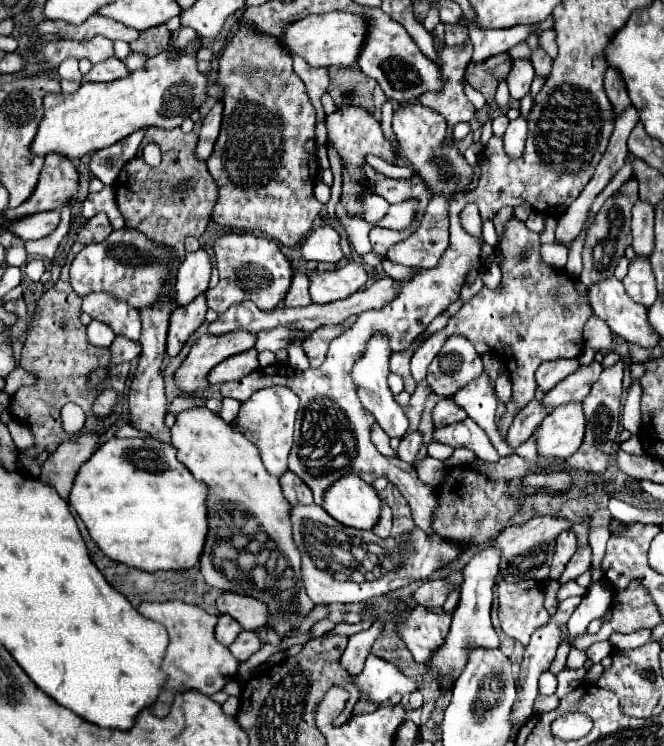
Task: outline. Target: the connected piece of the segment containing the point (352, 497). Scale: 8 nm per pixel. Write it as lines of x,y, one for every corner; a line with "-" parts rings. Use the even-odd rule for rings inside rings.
345,473
323,495
323,509
339,523
371,529
379,519
379,495
359,475

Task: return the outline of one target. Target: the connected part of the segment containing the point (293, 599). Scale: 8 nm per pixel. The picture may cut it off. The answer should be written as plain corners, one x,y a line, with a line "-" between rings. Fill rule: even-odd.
191,407
191,409
187,409
187,411
181,411
179,415
177,415
177,419
175,419
175,425
171,427
171,439
173,439
173,445
175,445
175,449
177,449
177,459
183,463
183,465
187,465
187,469
193,473
193,477
195,479
199,479
199,481
203,481
205,485
207,485
207,499
205,499
205,505
207,505
207,519
209,519
209,533
207,533
207,539
205,539
205,547
203,547
203,553
201,553
201,559
199,559
199,569
201,569
201,573
203,573
203,577
205,577
205,583
207,585
211,585
211,587
217,587
217,589
221,589
221,591
233,591
233,593
239,593
239,595
249,595
249,597
255,597
255,599
259,599
259,601
263,601
263,603
267,603
269,605
269,609
271,609
271,617
269,617
269,621
267,623
271,623
275,629
277,629
277,633
279,633
279,637
283,637
283,635
287,635
289,633
289,629
293,629
293,627
297,627
301,621
303,621
303,617
313,609
313,605
311,605
311,599
307,597
307,593
305,593
305,589
303,589
303,581
301,581
301,575
299,575
299,569
301,569
301,559
299,559
299,551
297,551
297,547
295,547
295,543
293,543
293,537
291,537
291,521
289,521
289,513
287,513
287,509
291,509
291,505
287,503
287,499
283,497
283,493
281,493
281,485
279,485
279,479
277,477
273,477
271,473
267,473
267,469
263,467
263,463
261,463
261,457
259,457
259,449
243,435
243,433
239,433
239,431
235,431
229,423
225,423
219,415
215,415
215,413
211,413
207,407
-
237,551
245,551
245,561
243,561
243,567
251,567
251,569
243,569
243,567
233,567
233,565
237,565
237,557
239,557
239,553
-
223,561
233,561
233,565
231,567
223,567

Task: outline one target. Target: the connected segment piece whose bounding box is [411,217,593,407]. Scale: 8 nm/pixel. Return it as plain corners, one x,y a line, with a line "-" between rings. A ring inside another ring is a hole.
511,217
505,223
505,233
497,245
501,253
503,281
501,289
481,289
467,305
459,309
455,317
449,319
447,327
431,335
411,357
411,375
421,381
427,373
429,363
439,353
447,337
463,335
467,337
479,355
497,353
497,343
501,345
501,359
513,381
513,397
519,407
525,407
533,395
533,375
535,369
545,361
573,359
583,349
583,325
593,315
589,299
579,299
575,283
569,283
559,271
551,269
541,259
539,235
529,231
523,221

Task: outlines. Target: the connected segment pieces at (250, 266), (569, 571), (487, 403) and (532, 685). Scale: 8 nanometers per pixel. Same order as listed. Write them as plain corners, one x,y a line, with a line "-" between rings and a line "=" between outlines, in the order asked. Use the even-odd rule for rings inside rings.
229,233
215,241
215,265
219,269
219,283
215,289
207,289
207,305
217,313
225,313
231,305
245,299
253,301
259,309
271,311
289,291
291,267
281,253
279,243
267,237
255,237
251,233
=
583,547
577,549
575,557
571,557
571,561
567,563
563,575
559,577
559,583
567,583
567,581
575,581
581,573
589,571
591,567
591,547
=
481,373
477,379
469,381
453,397
455,397
457,405
461,405
467,411
467,415
489,435
491,443
495,445
495,449
499,451
501,457
515,453
513,449
509,449
507,441
495,433
495,429
497,429
495,415
497,415
499,399
495,395
495,389
493,389
487,373
=
569,597
569,599
561,601
559,607
557,607
557,613
549,619
549,623
543,625
543,627
539,627
539,629
531,635
531,641
529,641
529,645
527,645
527,649
525,649
523,663
521,663
519,681
521,681
521,687
523,687
523,689
521,689
519,697
517,697
517,703
515,703
515,709
513,709
513,715
511,715
513,723
519,723
519,725
521,725
523,721
527,721
527,717
531,717
531,713
533,713
533,701
535,701
535,697
537,697
537,679
539,679
539,675
541,675
543,671
549,669
549,665
551,665
551,661
553,661
553,655
555,655
555,649
557,649
559,643
561,643
561,635
563,635
561,627
569,621
571,613
577,609
579,603
581,603
581,597

